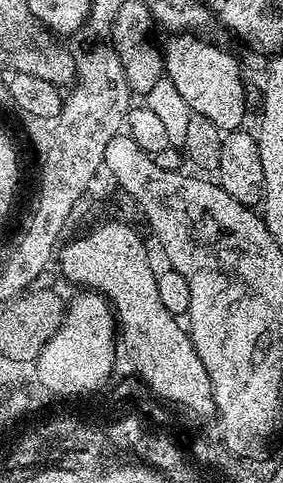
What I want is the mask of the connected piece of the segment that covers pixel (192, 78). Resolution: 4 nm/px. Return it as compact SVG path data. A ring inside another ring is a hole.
M180 33L170 39L172 41L165 45L163 53L165 76L173 81L191 112L205 115L205 119L217 123L217 127L224 131L240 128L247 113L247 89L243 86L245 73L240 58L199 35Z

